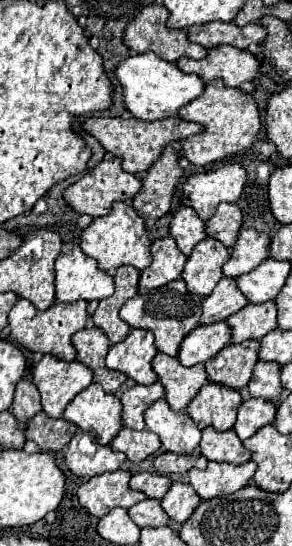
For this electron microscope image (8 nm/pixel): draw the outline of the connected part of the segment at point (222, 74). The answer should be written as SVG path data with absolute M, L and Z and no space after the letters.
M227 44L211 48L201 60L181 58L177 66L187 74L197 74L199 78L203 78L203 82L223 80L223 84L231 88L253 80L259 72L259 64L253 54Z

